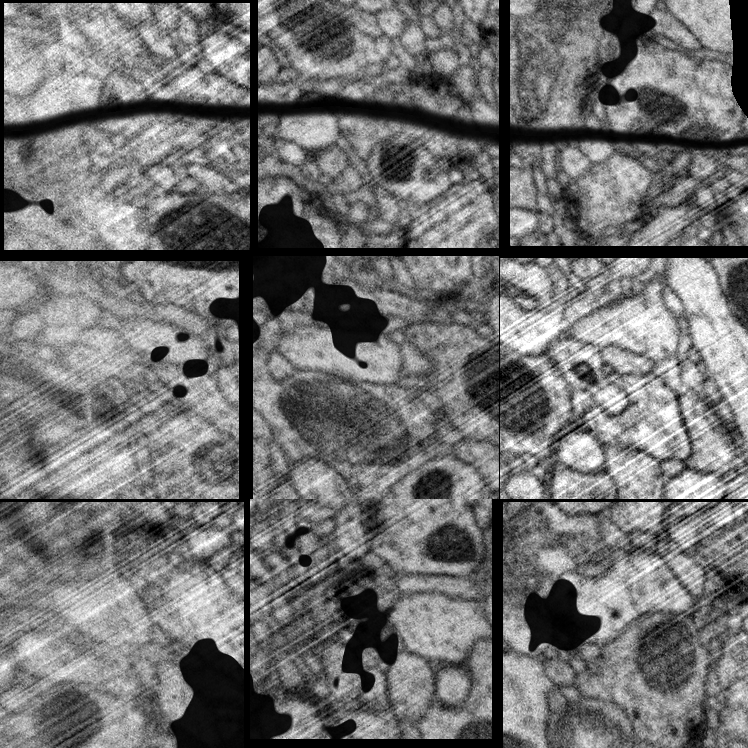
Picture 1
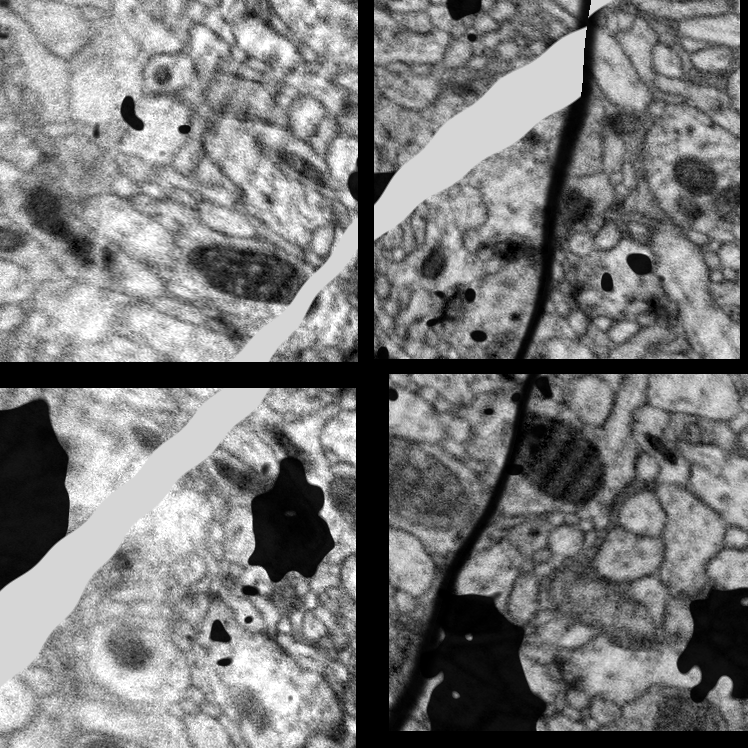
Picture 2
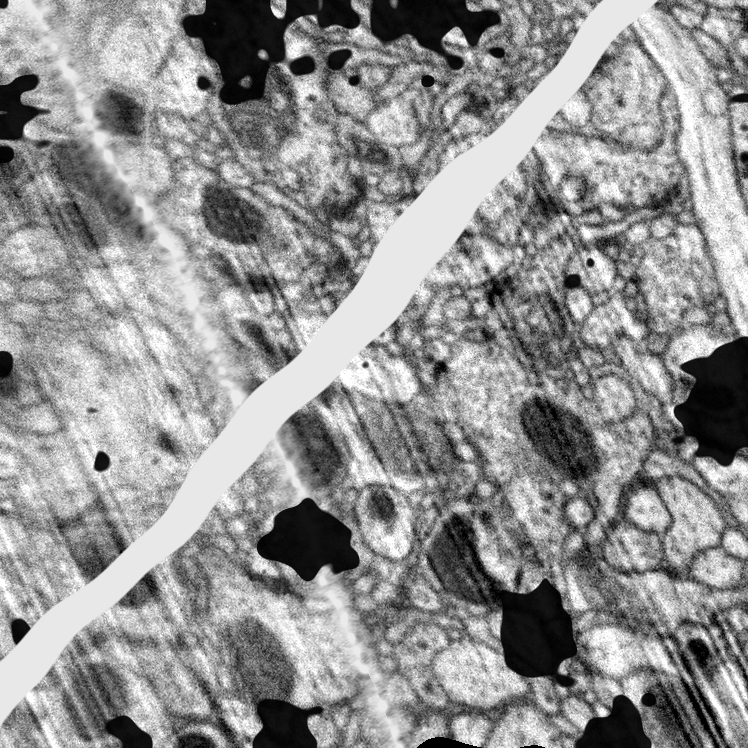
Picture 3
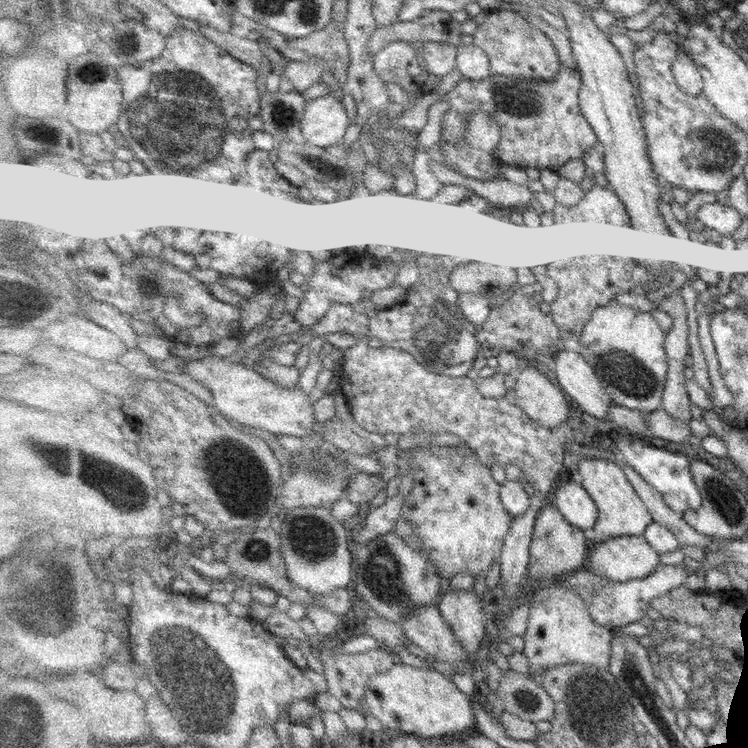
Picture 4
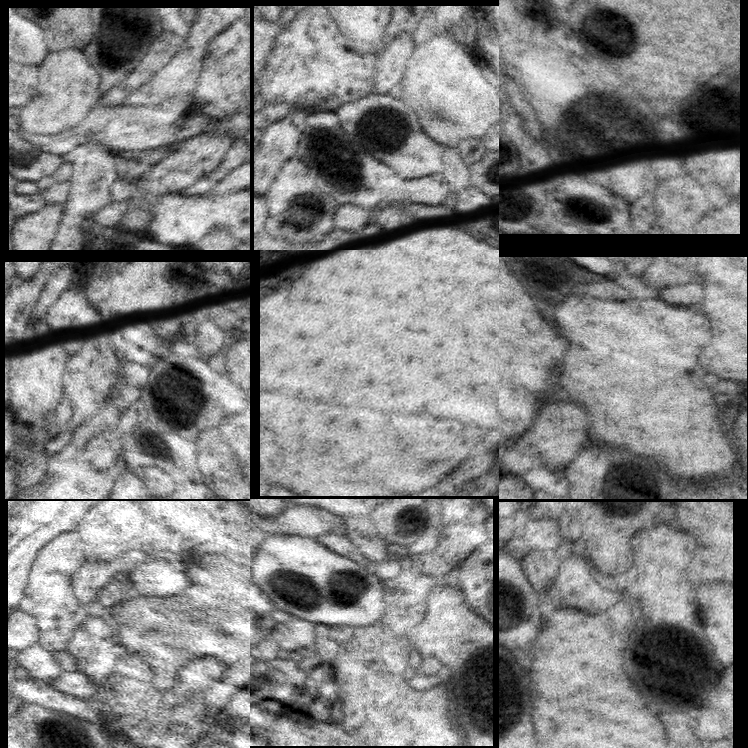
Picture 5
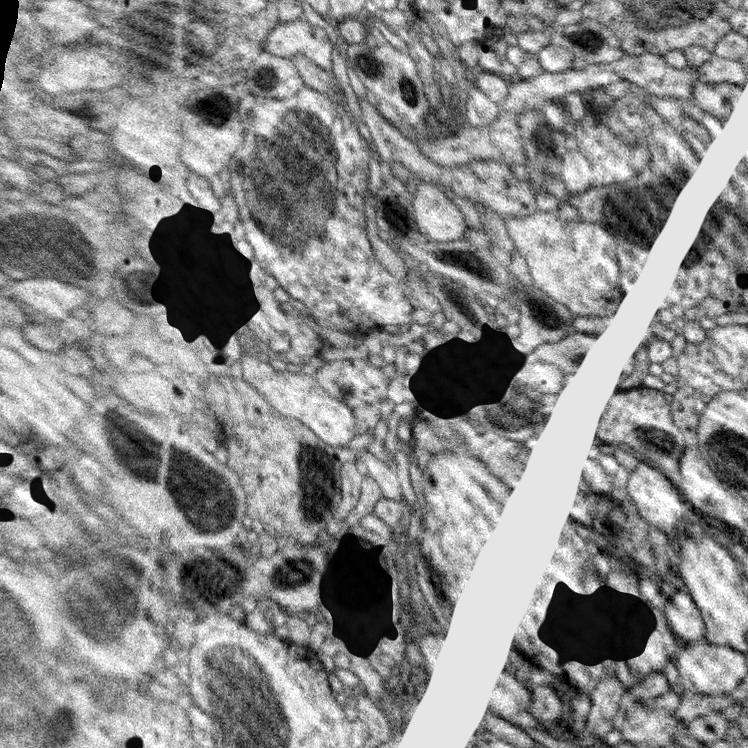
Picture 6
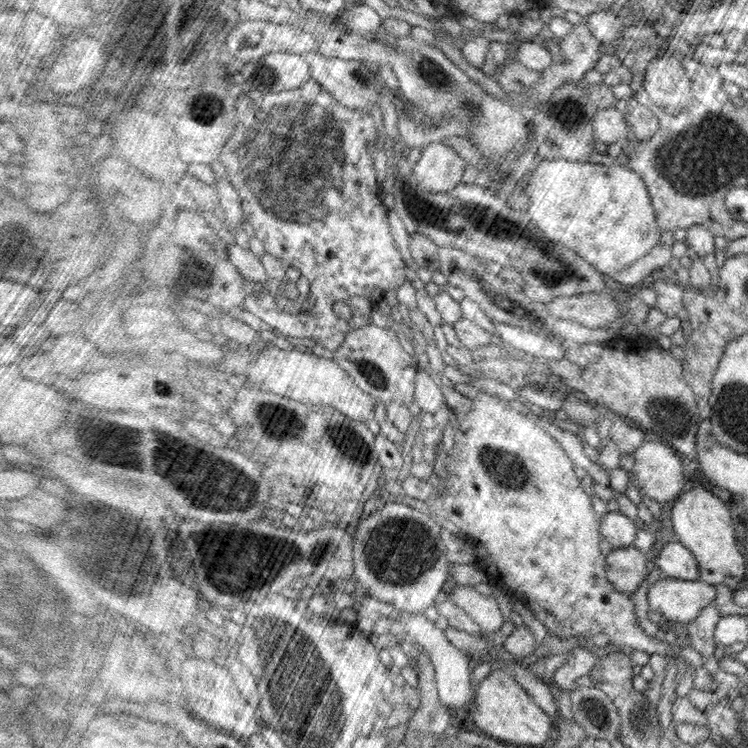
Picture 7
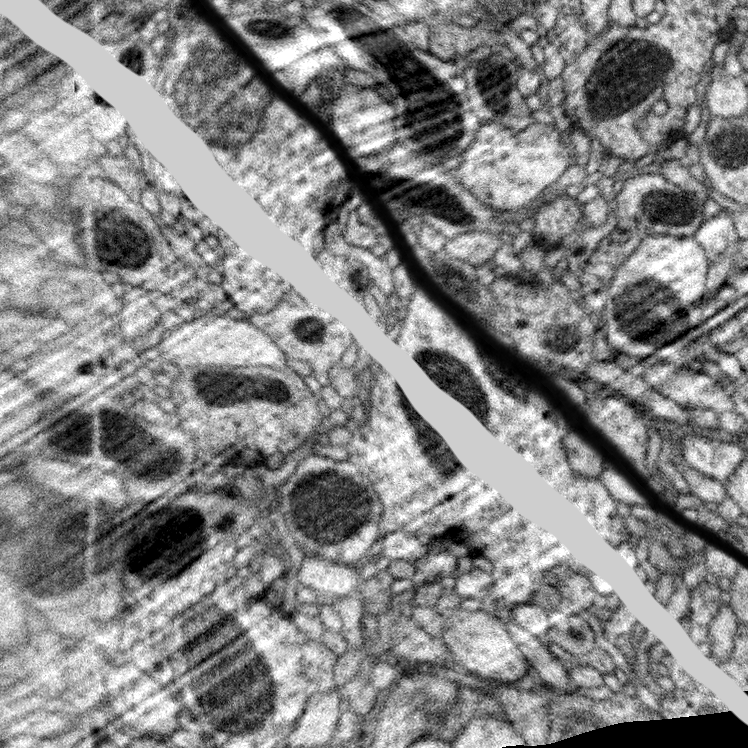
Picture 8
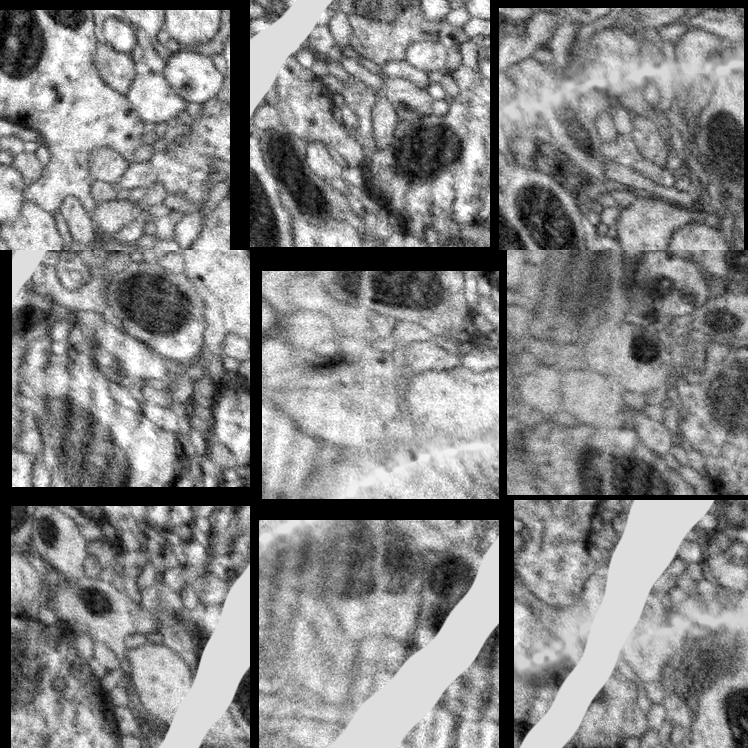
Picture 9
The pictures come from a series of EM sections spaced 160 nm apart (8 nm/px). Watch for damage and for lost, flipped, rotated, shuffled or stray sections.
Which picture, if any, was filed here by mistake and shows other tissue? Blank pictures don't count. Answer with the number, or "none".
5

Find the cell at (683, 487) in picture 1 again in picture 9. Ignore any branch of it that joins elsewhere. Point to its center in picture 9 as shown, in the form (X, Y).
(156, 100)

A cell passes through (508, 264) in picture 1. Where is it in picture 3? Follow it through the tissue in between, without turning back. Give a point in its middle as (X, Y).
(650, 371)

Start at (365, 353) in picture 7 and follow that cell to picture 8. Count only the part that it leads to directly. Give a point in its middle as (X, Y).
(312, 326)

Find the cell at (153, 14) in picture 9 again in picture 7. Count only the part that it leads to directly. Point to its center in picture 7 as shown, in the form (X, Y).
(657, 470)

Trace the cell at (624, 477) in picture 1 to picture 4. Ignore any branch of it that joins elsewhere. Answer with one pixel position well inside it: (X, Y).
(621, 512)

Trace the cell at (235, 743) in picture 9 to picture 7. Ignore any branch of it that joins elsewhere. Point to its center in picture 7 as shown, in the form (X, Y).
(439, 169)

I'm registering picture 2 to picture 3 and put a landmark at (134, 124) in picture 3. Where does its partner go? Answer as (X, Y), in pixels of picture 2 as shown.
(94, 169)

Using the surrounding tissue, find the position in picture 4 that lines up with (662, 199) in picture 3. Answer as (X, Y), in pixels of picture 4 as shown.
(563, 158)

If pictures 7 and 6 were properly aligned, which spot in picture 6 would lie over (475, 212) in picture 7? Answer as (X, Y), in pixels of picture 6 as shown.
(484, 267)

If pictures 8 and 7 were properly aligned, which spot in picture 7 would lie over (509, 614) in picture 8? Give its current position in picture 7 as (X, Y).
(548, 683)

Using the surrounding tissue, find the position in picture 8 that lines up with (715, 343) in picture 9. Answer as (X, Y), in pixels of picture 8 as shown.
(201, 31)

